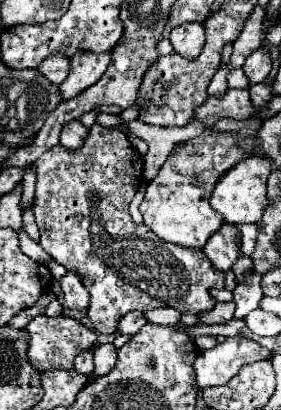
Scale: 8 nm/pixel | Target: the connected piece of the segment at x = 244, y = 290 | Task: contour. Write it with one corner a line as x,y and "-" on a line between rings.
251,273
251,277
247,277
247,281
237,285
237,289
233,291
233,295
235,295
233,301
237,303
235,317
245,319
245,315
249,311
259,307
259,301
263,299
263,291
259,287
259,281
261,281
261,275
259,273

